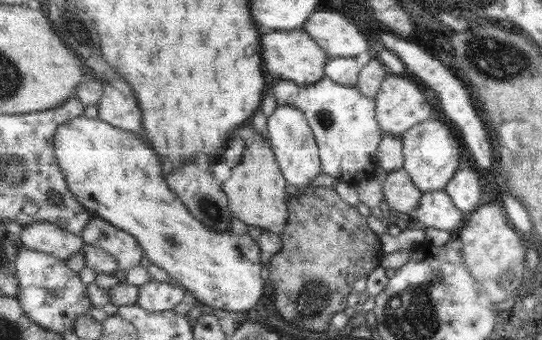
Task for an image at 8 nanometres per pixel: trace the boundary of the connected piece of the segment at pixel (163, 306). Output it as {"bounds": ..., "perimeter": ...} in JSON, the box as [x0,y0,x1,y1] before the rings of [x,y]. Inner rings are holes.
{"bounds":[136,279,185,311],"perimeter":[[[152,279],[139,288],[136,304],[147,311],[169,311],[185,299],[185,291],[185,287],[179,284],[173,285]]]}

